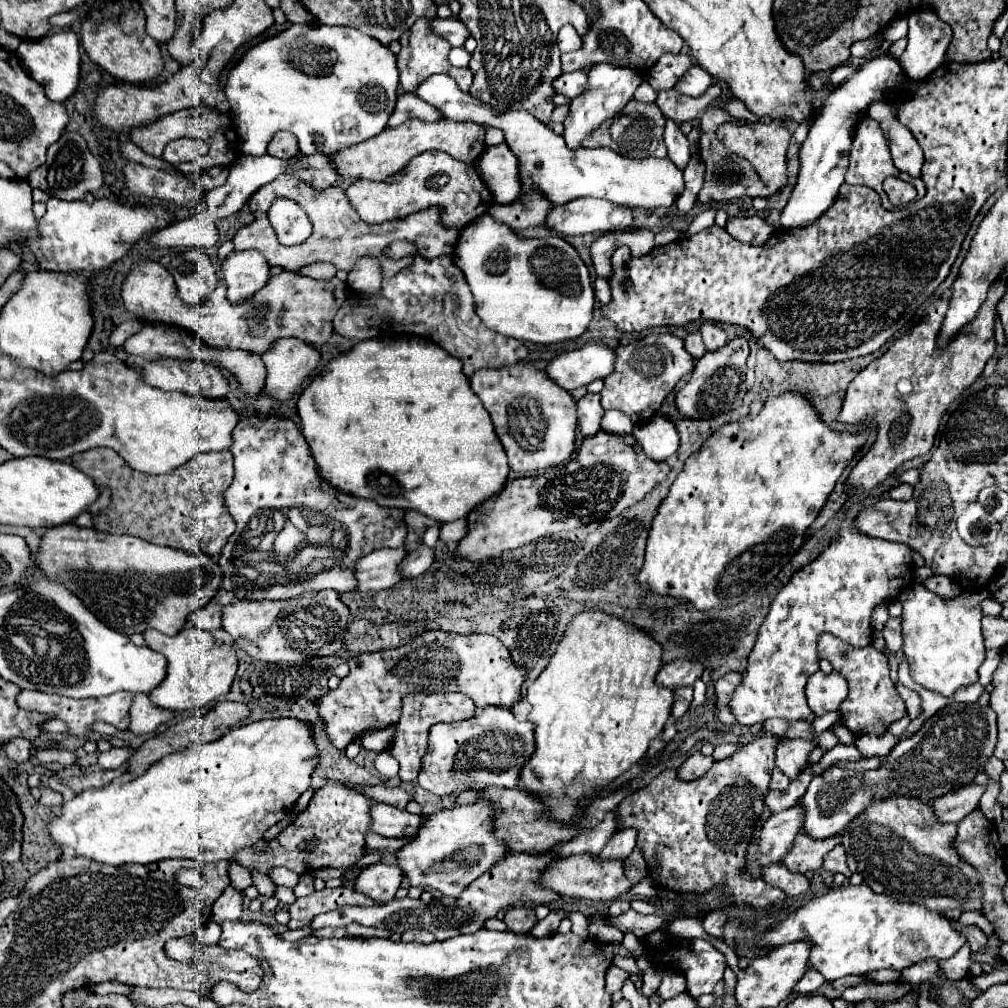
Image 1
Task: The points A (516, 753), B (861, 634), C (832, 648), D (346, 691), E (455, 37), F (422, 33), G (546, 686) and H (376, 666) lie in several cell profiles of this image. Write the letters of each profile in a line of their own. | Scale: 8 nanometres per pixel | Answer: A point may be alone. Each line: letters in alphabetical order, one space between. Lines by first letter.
A
B
C
D H
E
F
G

